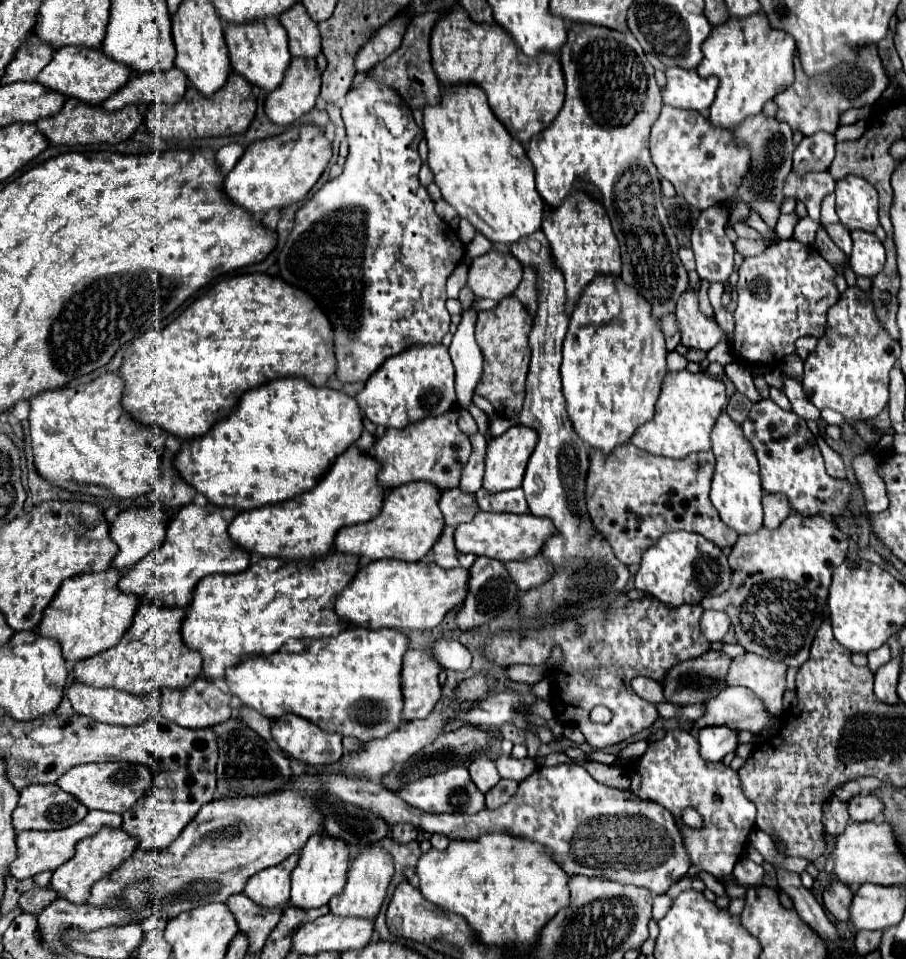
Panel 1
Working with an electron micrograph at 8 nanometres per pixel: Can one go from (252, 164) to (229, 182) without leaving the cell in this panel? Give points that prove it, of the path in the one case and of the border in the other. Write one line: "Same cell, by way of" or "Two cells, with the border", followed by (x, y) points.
Same cell, by way of (240, 172)

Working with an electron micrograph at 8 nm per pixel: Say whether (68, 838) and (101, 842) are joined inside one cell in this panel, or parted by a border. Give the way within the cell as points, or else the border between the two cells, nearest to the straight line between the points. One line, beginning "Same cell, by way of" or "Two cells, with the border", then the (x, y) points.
Two cells, with the border (53, 872), (74, 857), (76, 847), (82, 839), (96, 835), (104, 827), (109, 827), (110, 829), (121, 828)

